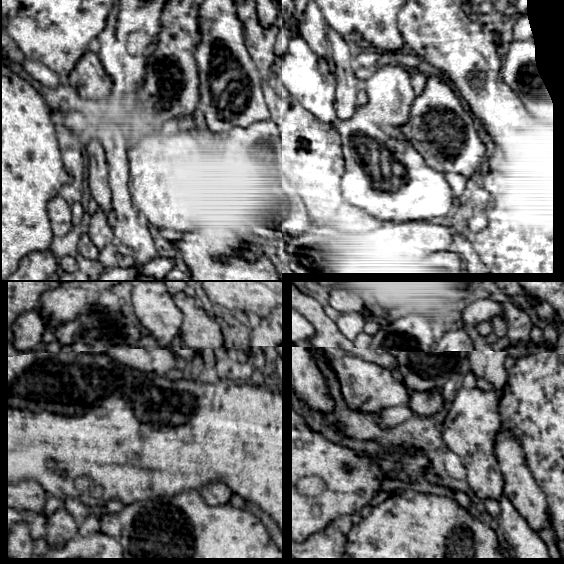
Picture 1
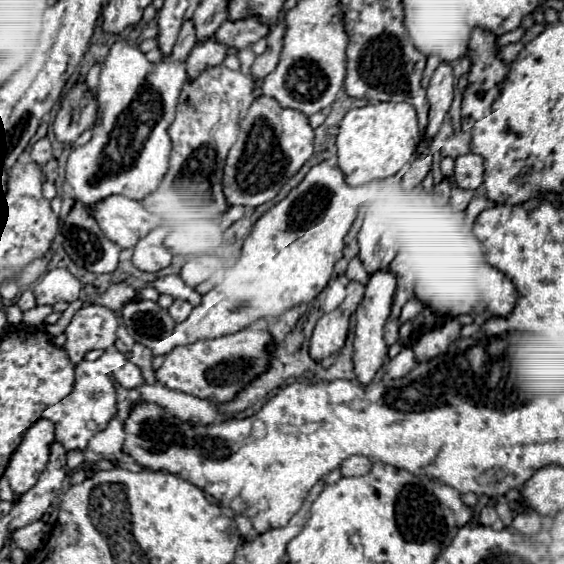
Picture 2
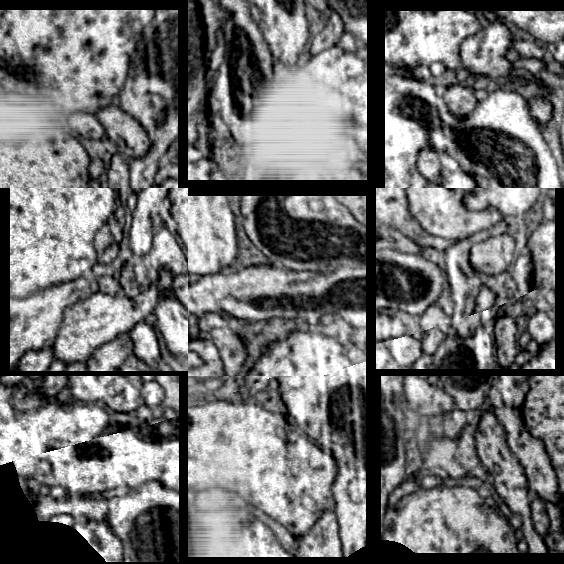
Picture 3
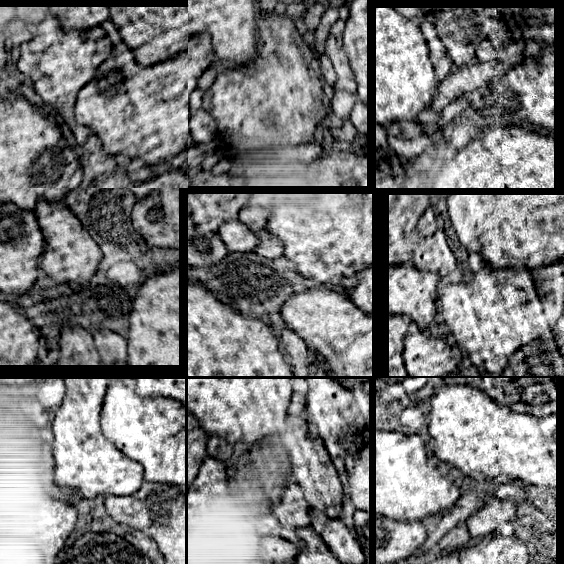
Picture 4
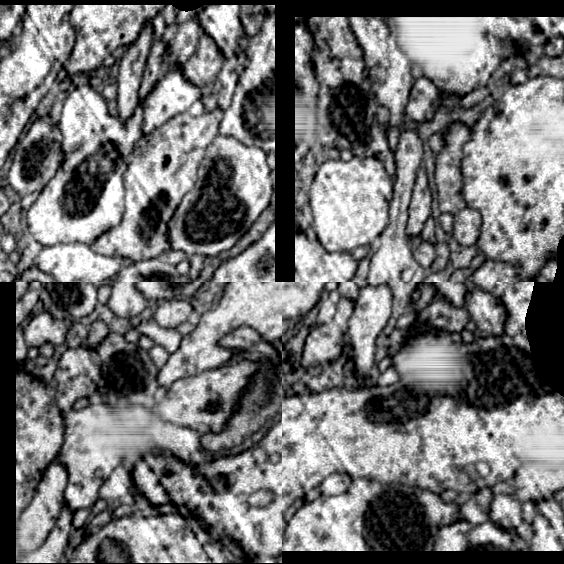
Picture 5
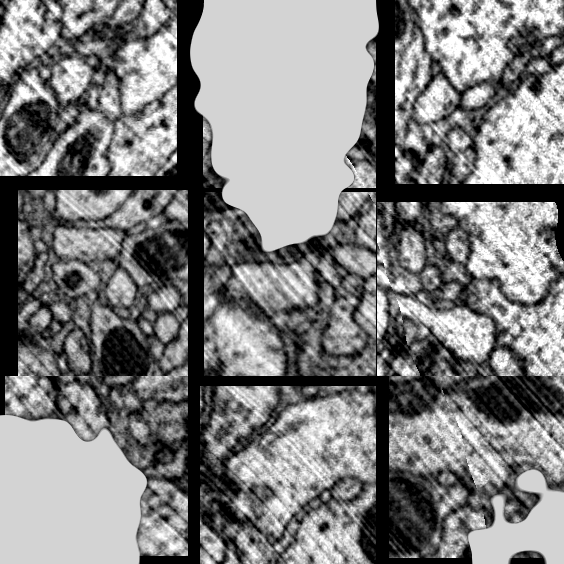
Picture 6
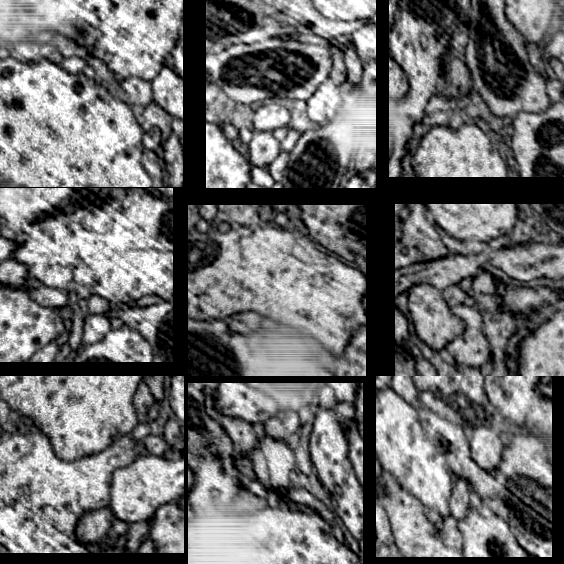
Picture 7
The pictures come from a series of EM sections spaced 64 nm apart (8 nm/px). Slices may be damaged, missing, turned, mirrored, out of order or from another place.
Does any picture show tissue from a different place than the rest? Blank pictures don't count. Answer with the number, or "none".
4

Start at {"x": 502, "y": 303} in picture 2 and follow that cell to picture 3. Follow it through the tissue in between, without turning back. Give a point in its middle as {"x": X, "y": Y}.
{"x": 35, "y": 364}

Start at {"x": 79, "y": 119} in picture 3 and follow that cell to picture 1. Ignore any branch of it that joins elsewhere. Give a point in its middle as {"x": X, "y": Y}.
{"x": 46, "y": 76}

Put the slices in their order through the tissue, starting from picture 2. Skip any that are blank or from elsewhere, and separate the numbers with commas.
2, 5, 1, 6, 7, 3

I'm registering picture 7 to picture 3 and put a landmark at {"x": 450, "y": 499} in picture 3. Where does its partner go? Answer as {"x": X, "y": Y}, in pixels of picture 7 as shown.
{"x": 296, "y": 523}

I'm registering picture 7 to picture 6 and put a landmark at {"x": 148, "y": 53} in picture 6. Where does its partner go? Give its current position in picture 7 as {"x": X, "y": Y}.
{"x": 417, "y": 433}

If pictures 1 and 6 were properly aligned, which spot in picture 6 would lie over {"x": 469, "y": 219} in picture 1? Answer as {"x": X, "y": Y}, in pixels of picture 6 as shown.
{"x": 40, "y": 228}

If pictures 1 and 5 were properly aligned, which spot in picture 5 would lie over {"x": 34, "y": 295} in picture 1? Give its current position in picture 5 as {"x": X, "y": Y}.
{"x": 488, "y": 282}

